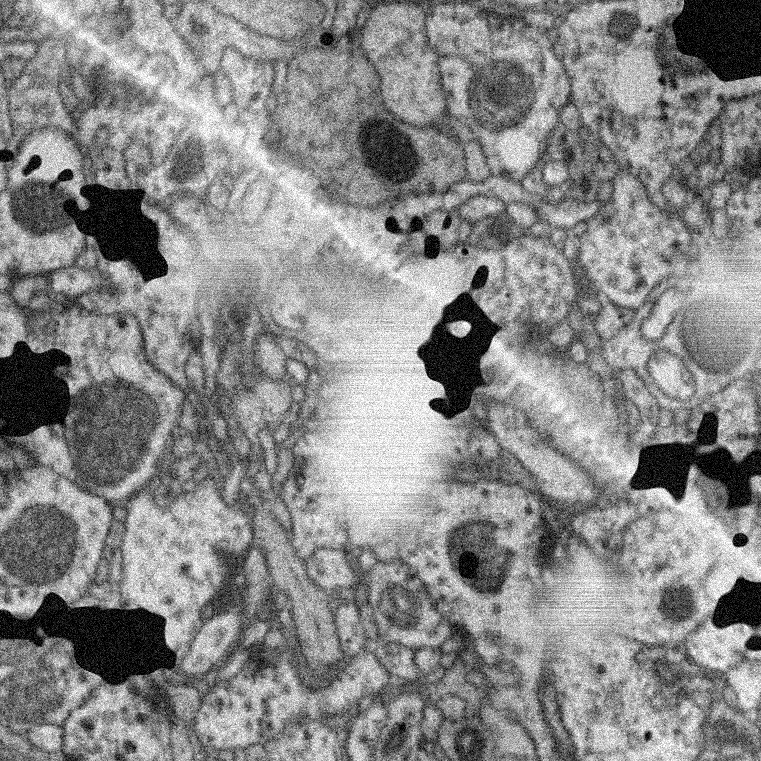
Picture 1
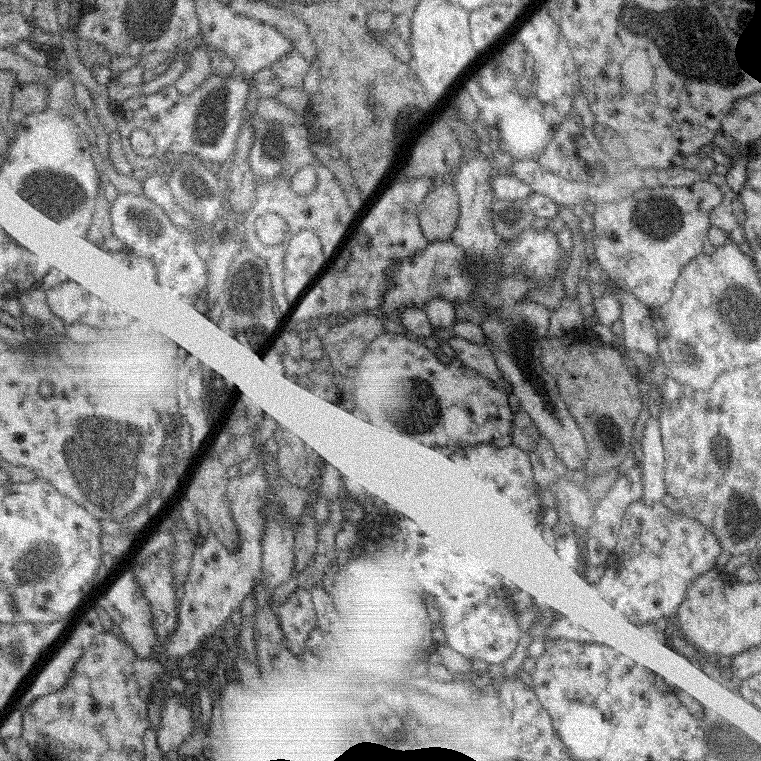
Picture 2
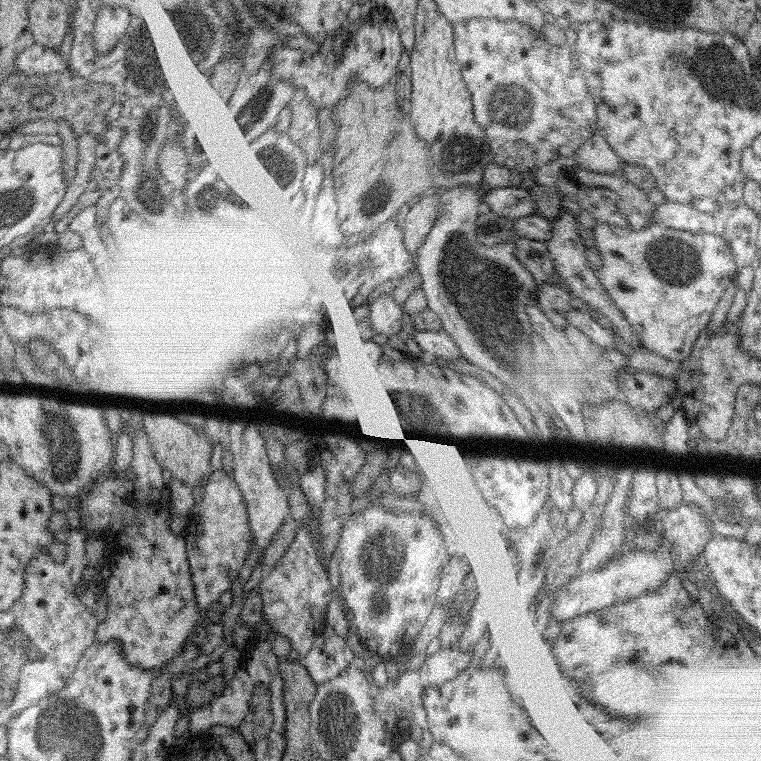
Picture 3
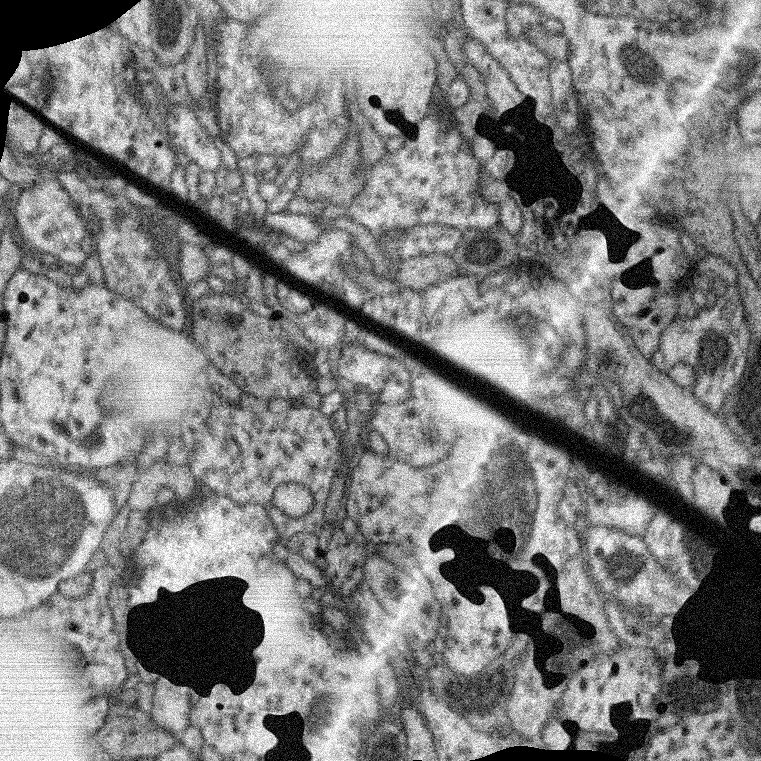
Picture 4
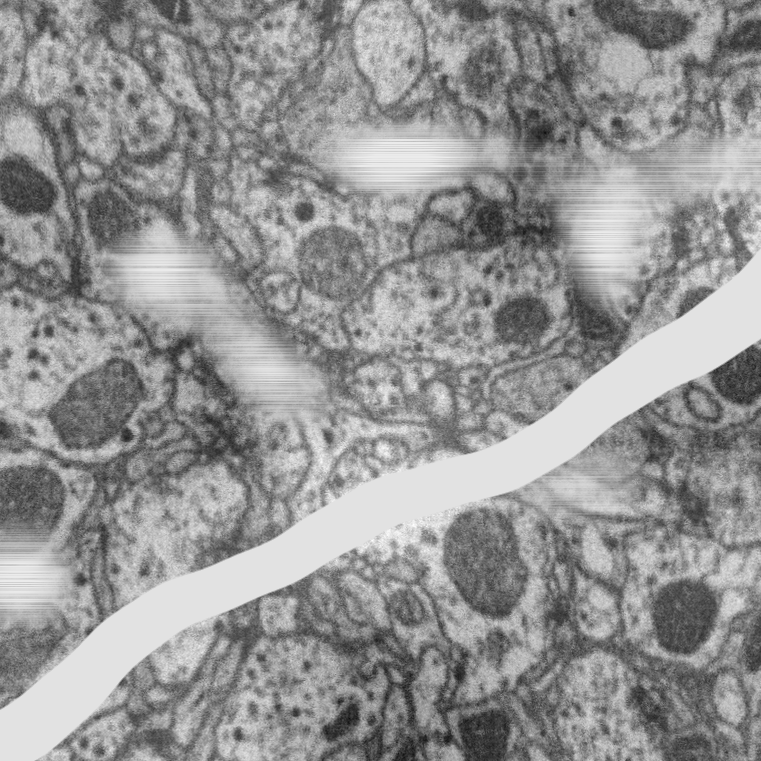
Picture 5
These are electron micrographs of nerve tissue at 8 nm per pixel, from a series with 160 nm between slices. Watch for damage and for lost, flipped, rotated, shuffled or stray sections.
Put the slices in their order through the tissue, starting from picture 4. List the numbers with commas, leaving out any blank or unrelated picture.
4, 5, 1, 2, 3

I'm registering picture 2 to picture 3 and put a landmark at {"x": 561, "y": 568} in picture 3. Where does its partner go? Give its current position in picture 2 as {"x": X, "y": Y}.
{"x": 520, "y": 617}

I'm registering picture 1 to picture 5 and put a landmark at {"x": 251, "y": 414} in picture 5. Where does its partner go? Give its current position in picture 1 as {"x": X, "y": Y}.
{"x": 272, "y": 439}

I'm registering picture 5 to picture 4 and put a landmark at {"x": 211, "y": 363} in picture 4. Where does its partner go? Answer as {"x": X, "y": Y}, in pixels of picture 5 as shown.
{"x": 203, "y": 356}

